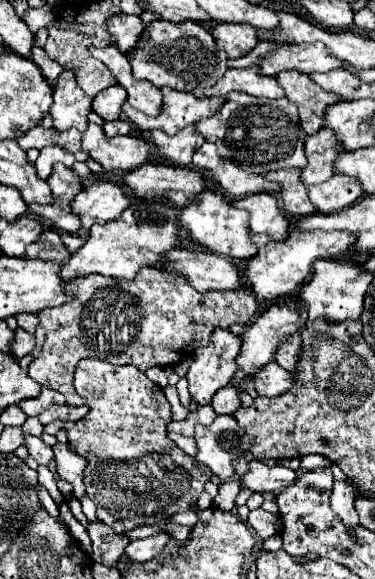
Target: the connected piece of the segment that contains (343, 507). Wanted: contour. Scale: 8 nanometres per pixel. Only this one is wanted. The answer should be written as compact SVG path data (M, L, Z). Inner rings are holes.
M335 481L331 495L331 509L339 515L339 519L347 529L355 529L359 525L359 517L353 503L355 503L355 487L343 481Z

